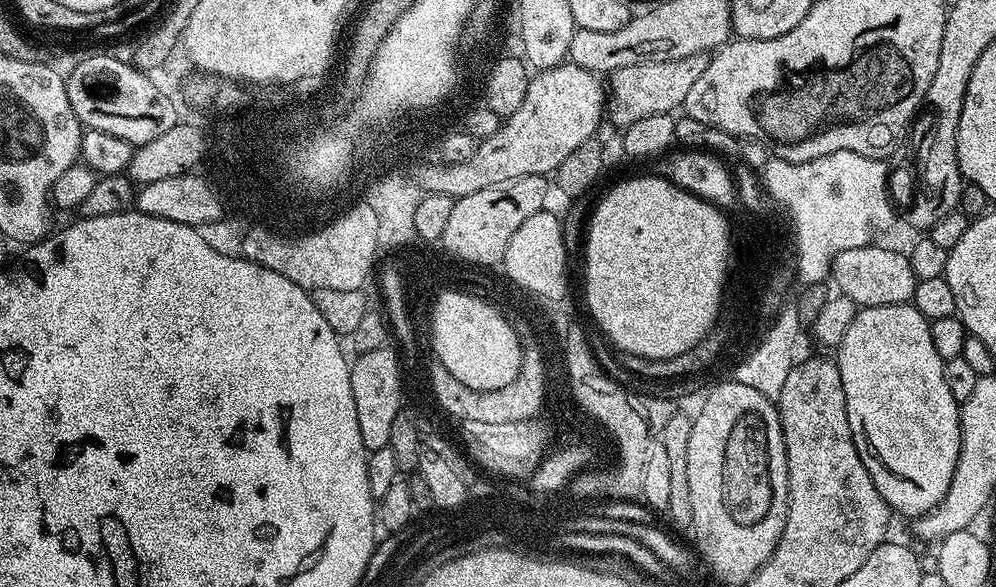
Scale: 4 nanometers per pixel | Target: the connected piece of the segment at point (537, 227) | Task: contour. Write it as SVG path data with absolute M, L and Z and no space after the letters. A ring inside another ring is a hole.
M546 211L533 214L526 218L522 226L514 233L514 238L510 238L510 246L506 246L506 254L502 261L502 272L505 277L516 276L520 284L525 284L527 288L536 288L536 292L548 296L560 296L560 288L569 291L570 280L568 279L568 248L564 245L564 228L561 217L550 214Z

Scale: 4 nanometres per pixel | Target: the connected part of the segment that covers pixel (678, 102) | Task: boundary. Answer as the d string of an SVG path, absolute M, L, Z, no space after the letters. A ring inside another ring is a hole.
M700 52L690 54L689 57L674 58L672 61L642 62L641 65L623 67L609 75L606 80L607 123L617 124L617 129L623 130L630 127L632 123L654 114L675 113L683 105L686 94L690 94L690 90L694 87L694 82L698 82L698 77L701 76L702 70L706 70L708 62L709 57Z

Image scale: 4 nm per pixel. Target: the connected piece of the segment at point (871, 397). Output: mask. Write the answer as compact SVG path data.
M911 302L860 308L835 349L834 359L842 374L842 390L846 390L850 434L870 478L874 478L874 486L878 486L878 494L893 513L901 512L907 518L924 516L937 508L950 490L958 466L961 405L946 386L945 361L934 350L930 321Z

